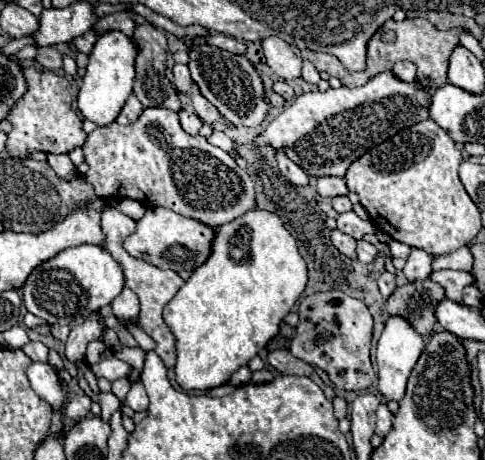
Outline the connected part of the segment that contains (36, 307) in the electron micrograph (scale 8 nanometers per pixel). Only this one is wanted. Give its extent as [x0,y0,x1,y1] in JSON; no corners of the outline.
[23,244,123,326]

